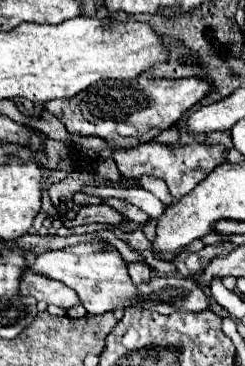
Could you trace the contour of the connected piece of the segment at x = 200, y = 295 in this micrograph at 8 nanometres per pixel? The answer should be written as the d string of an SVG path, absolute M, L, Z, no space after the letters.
M78 243L70 245L66 249L58 251L44 251L36 255L36 261L26 267L28 271L36 275L46 275L50 279L62 281L70 289L74 289L86 309L88 315L102 315L114 309L126 309L126 307L142 307L150 311L158 311L162 315L170 315L174 311L188 311L188 313L200 313L210 307L210 299L202 291L202 287L194 279L184 277L152 277L146 283L134 285L126 263L120 257L118 249L108 243Z

